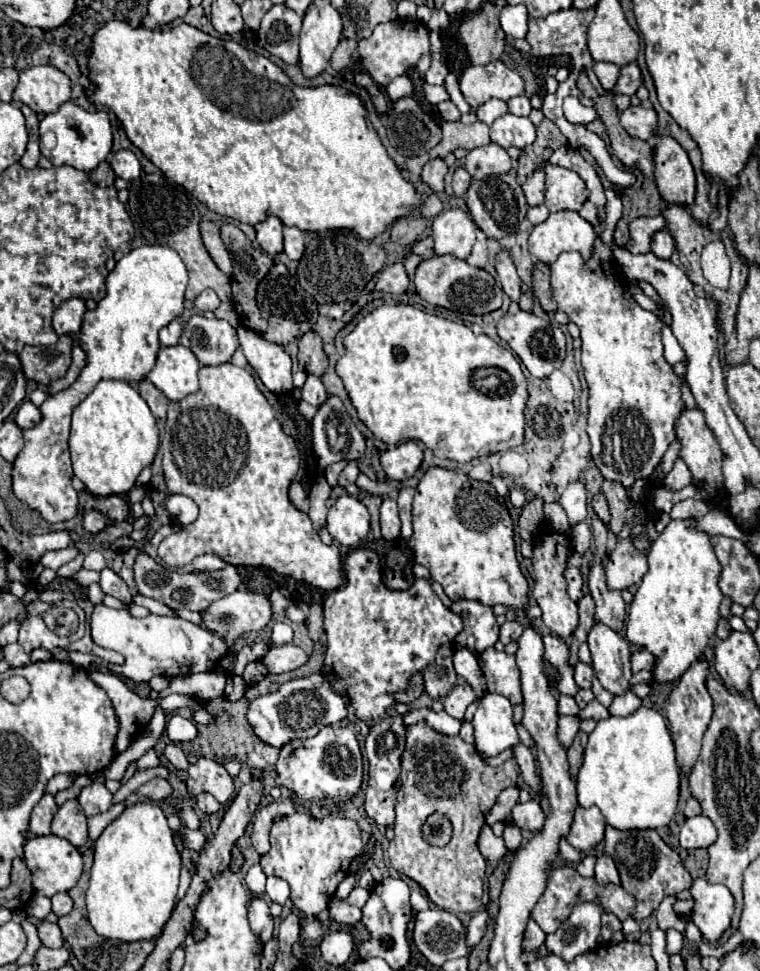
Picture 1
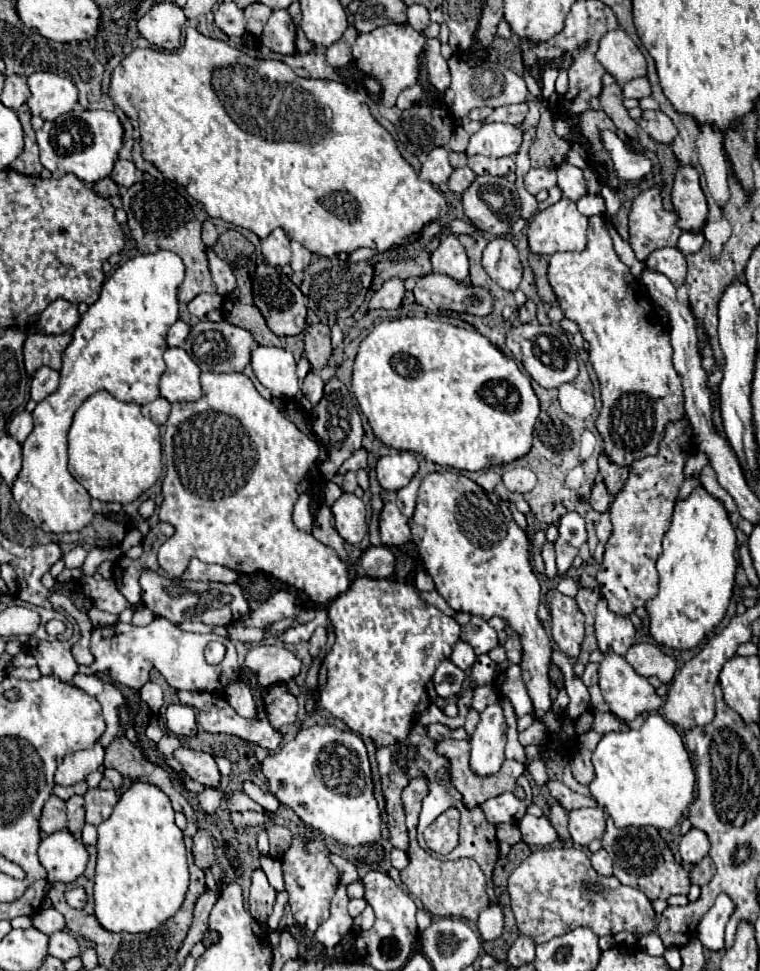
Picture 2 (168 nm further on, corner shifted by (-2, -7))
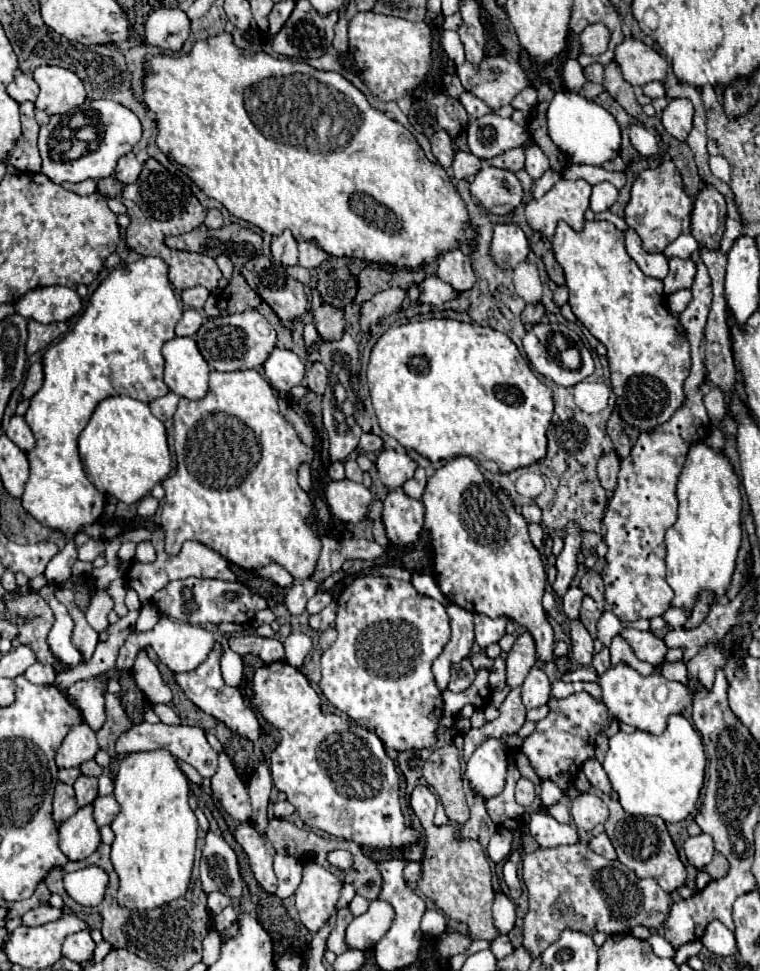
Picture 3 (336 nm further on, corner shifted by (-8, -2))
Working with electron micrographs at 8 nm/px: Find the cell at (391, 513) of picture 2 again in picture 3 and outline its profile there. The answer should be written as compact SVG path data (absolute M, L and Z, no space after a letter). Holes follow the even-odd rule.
M401 488L391 490L383 500L383 524L391 544L405 546L419 538L425 508L419 500L405 498Z

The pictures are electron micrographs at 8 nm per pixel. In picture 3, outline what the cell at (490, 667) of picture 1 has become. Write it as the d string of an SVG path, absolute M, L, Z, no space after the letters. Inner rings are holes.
M533 666L521 686L521 700L523 700L523 706L527 710L533 710L533 708L539 708L543 704L549 702L549 694L551 692L551 682L549 678L545 676L545 672L537 666Z

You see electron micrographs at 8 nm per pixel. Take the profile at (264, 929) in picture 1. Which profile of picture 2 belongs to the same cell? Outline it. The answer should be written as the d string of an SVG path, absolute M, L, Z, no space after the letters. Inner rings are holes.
M255 869L251 873L251 893L249 893L251 915L257 921L267 921L269 913L273 911L273 903L275 903L275 889L269 885L265 871Z

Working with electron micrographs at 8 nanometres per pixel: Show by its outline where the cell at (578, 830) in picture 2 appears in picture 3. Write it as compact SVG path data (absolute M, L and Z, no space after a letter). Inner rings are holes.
M583 792L581 796L577 796L573 800L571 806L571 818L575 822L575 826L583 832L591 832L597 824L605 824L609 818L609 808L607 804L593 794Z

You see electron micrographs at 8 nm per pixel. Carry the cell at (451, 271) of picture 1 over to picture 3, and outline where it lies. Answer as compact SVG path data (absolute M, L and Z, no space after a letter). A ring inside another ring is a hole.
M427 276L421 284L419 284L419 300L431 306L441 306L453 298L457 298L457 292L453 290L453 286L449 286L447 282L443 282L437 276Z

